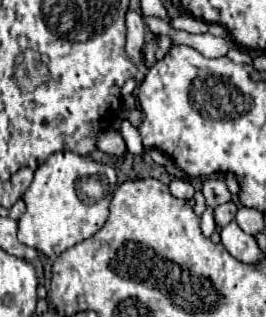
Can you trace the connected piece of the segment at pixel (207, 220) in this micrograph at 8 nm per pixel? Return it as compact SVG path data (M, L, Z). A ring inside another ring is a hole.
M206 209L200 219L202 219L202 221L200 221L200 225L202 225L202 227L200 227L200 229L202 229L202 235L204 235L206 239L210 239L212 233L214 233L214 229L216 229L216 223L214 223L214 217L212 217L212 209Z

